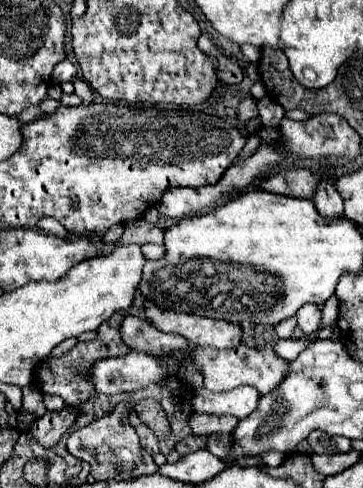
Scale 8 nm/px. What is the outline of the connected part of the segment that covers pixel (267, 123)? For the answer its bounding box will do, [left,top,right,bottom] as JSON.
[257,96,285,128]

